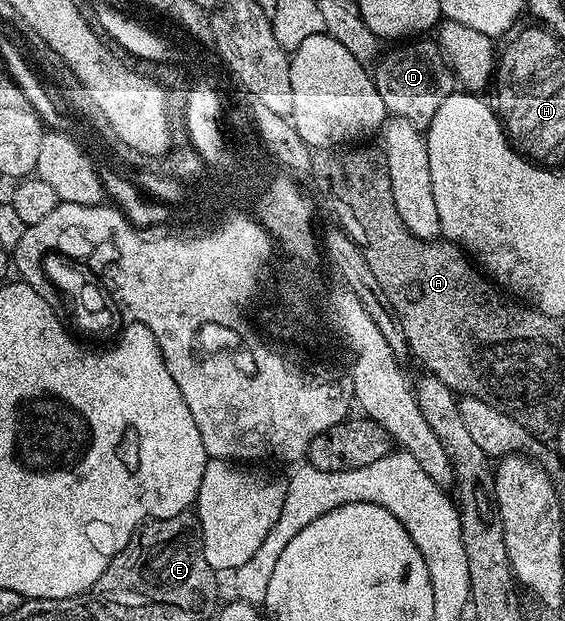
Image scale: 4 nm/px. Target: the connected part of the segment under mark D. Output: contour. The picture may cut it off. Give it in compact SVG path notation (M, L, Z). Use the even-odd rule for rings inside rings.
M418 38L413 42L402 42L386 57L373 65L374 85L384 98L384 106L390 116L408 118L412 126L423 130L430 127L432 118L436 118L436 110L440 110L440 102L448 98L456 90L456 77L450 63L442 55L441 48L430 38Z

